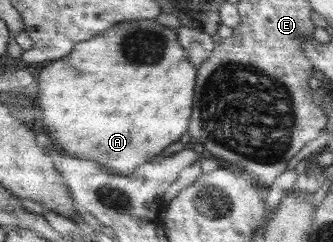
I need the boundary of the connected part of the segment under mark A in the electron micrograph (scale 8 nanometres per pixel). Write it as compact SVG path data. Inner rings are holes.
M137 20L127 23L120 23L107 29L101 35L93 37L74 45L73 50L63 58L50 61L45 65L39 75L35 78L35 100L37 104L37 117L40 122L40 133L46 134L52 142L52 146L68 156L80 158L81 160L92 160L111 174L117 176L129 176L138 166L149 162L154 156L160 154L170 144L177 143L177 140L187 132L189 118L191 118L191 102L193 102L193 86L195 86L195 66L185 56L185 51L178 42L178 32L159 25L157 20Z

